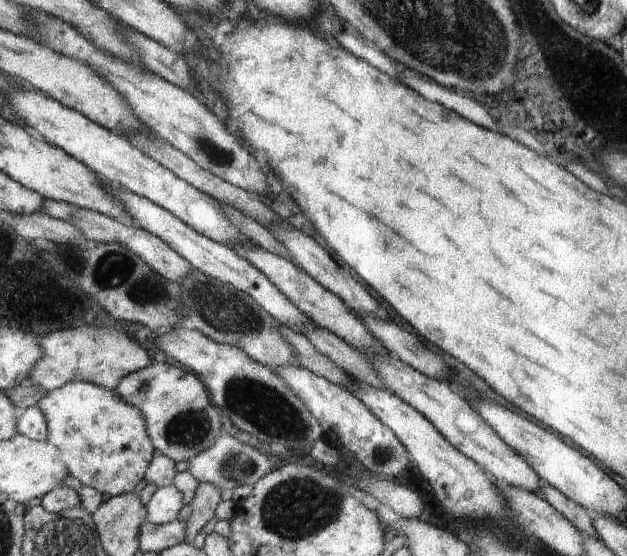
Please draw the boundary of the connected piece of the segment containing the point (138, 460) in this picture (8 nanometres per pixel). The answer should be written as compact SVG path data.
M73 381L69 385L48 392L39 406L49 414L50 437L63 453L71 475L83 484L95 487L113 497L135 492L154 464L159 450L150 435L146 414L119 392L89 381Z

